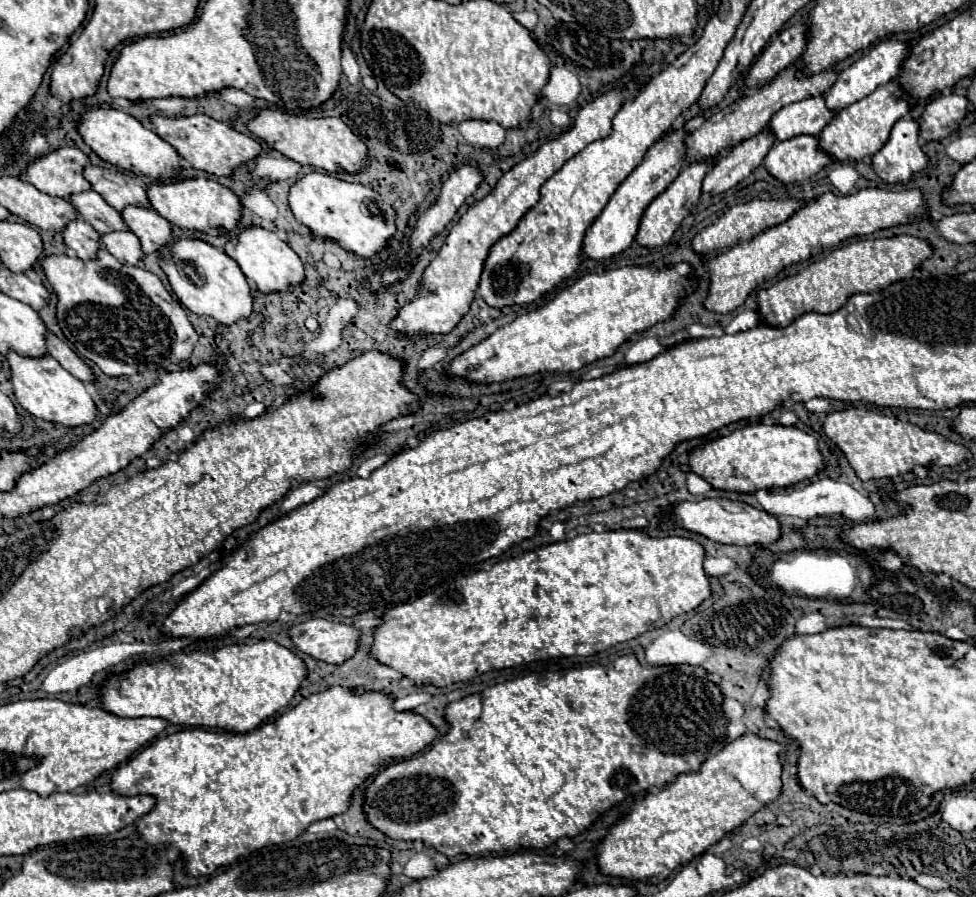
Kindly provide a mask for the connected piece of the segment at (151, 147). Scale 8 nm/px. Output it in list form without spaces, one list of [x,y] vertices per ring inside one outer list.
[[[91,110],[81,118],[79,132],[83,140],[93,148],[97,156],[101,156],[105,162],[123,168],[127,172],[133,172],[135,176],[147,176],[151,180],[167,180],[175,178],[181,172],[181,158],[177,150],[165,142],[159,134],[155,134],[151,128],[143,126],[133,116],[121,112],[121,110]]]

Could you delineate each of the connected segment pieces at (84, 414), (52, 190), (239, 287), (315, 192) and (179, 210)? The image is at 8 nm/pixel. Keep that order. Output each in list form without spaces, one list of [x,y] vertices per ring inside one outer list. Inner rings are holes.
[[[9,352],[7,362],[11,366],[11,382],[15,398],[35,418],[63,426],[83,426],[95,420],[97,410],[85,384],[77,380],[73,374],[69,374],[53,356],[25,358],[15,352]]]
[[[59,148],[55,152],[49,152],[47,156],[35,160],[33,164],[29,164],[25,176],[37,190],[41,190],[49,196],[69,200],[73,194],[79,194],[79,192],[85,192],[85,190],[91,188],[91,184],[83,178],[83,168],[87,164],[89,164],[89,158],[81,150],[77,150],[77,148]]]
[[[179,240],[171,246],[171,256],[161,260],[161,268],[183,306],[197,316],[211,316],[223,326],[231,326],[253,312],[253,298],[239,264],[223,250],[213,248],[203,240]]]
[[[311,172],[297,180],[289,192],[289,206],[297,222],[305,224],[313,234],[337,242],[361,260],[369,260],[381,252],[395,234],[395,210],[371,188],[343,182],[325,172]]]
[[[193,178],[193,180],[173,182],[173,184],[153,184],[147,188],[147,196],[151,200],[151,206],[163,218],[167,218],[171,224],[175,224],[179,228],[199,230],[203,234],[209,234],[215,230],[231,232],[237,226],[237,222],[241,220],[243,206],[241,206],[239,196],[209,178]]]

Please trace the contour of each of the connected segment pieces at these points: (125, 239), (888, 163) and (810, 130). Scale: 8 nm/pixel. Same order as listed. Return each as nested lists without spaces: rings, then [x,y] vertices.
[[[129,230],[103,234],[101,242],[107,248],[107,252],[111,252],[121,264],[139,266],[139,262],[143,262],[143,258],[145,258],[139,238]]]
[[[901,118],[887,144],[873,156],[873,168],[885,182],[907,182],[927,164],[929,158],[919,146],[919,122],[913,118]]]
[[[809,96],[807,100],[801,100],[801,102],[795,102],[795,104],[789,104],[785,108],[781,108],[773,120],[769,122],[769,128],[771,132],[777,136],[777,140],[789,140],[793,136],[799,136],[799,134],[811,134],[811,136],[817,136],[821,134],[821,130],[837,116],[835,110],[829,110],[825,106],[825,96]]]

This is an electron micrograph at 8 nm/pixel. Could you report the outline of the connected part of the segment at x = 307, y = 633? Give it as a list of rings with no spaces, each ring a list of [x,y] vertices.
[[[311,618],[293,626],[289,636],[301,652],[329,664],[343,664],[355,654],[361,632],[351,624]]]

